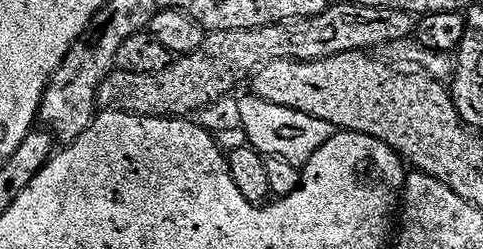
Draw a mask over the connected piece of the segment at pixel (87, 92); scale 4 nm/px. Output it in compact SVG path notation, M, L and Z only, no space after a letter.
M72 46L67 52L67 56L60 61L59 69L51 77L49 87L43 92L41 103L38 105L37 116L39 120L43 119L42 127L44 129L50 130L52 133L64 132L67 138L74 138L91 123L96 115L95 90L101 79L101 73L108 67L106 64L109 64L109 56L102 49L93 50L83 60L83 52L79 46Z

